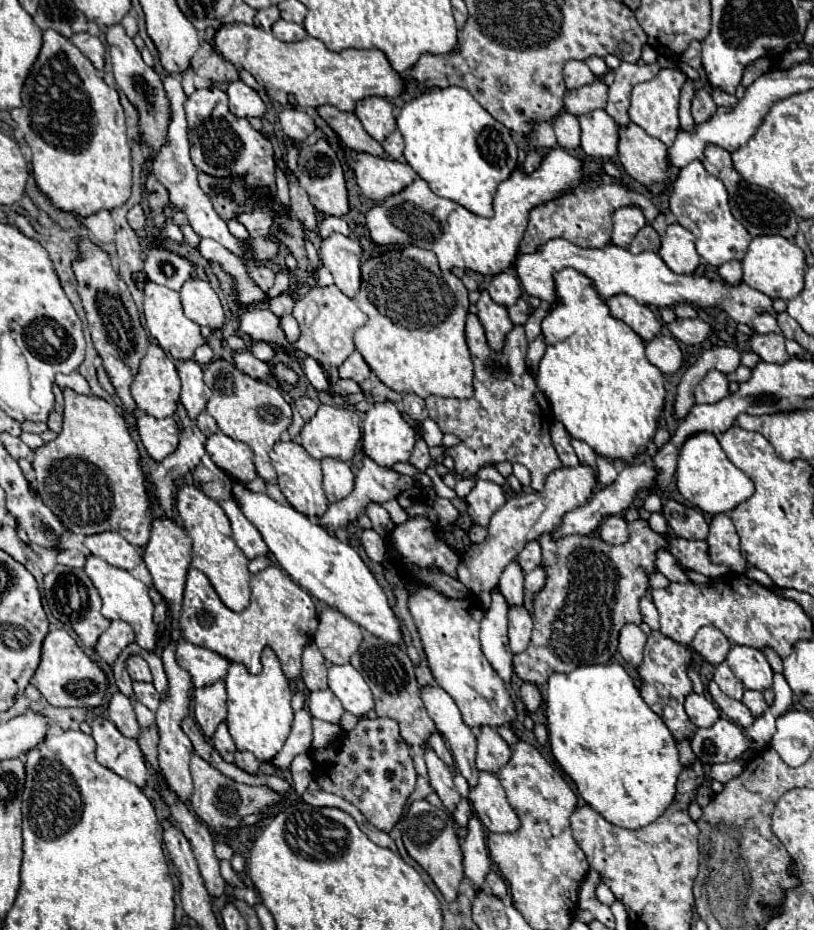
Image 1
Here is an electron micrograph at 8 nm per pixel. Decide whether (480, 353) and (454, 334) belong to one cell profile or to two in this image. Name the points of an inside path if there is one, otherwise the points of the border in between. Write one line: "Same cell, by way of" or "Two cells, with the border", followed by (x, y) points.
Two cells, with the border (425, 400), (431, 395), (457, 399), (470, 399), (474, 396), (472, 384), (474, 367), (465, 337), (468, 313)

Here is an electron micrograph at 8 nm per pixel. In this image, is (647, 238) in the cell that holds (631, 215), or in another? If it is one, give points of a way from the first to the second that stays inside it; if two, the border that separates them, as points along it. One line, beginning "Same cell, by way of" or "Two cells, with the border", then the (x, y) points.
Two cells, with the border (627, 248), (637, 236), (637, 233), (648, 224)

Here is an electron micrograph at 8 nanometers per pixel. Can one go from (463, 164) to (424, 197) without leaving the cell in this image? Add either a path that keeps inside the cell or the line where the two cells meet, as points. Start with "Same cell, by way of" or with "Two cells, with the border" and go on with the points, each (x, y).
Two cells, with the border (416, 176), (424, 179), (435, 195), (459, 203), (459, 205), (462, 205), (475, 215), (486, 217)

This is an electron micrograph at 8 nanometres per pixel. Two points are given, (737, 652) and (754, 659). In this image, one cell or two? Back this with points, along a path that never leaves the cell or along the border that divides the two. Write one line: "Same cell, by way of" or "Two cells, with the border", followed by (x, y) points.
Same cell, by way of (746, 658)

